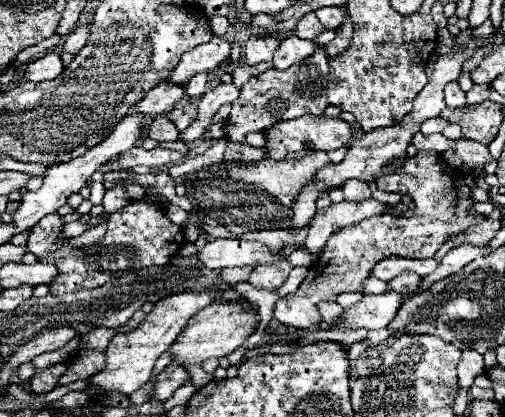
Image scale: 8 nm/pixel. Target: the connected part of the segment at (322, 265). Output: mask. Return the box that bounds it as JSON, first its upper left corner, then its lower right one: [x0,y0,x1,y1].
[274,152,484,328]

